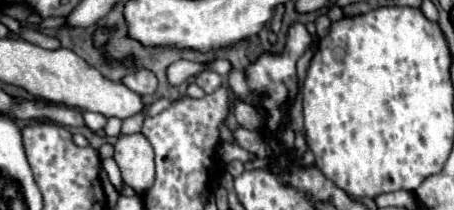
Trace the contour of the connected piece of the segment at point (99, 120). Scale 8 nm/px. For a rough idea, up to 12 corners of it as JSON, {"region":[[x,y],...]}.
{"region":[[83,113],[87,127],[103,129],[107,119],[99,113]]}

